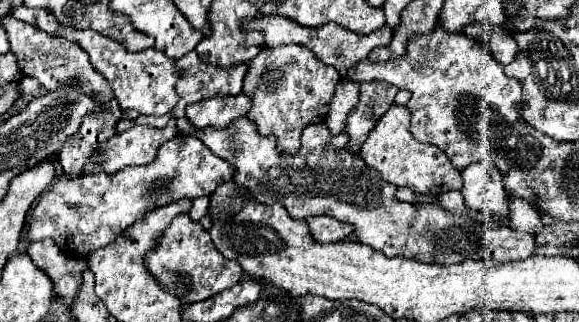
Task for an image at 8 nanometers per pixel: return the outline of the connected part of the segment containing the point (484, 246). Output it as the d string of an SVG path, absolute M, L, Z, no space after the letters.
M247 117L231 123L227 129L201 129L197 135L217 157L235 167L233 183L245 185L259 203L281 203L293 219L309 215L329 215L355 227L363 245L381 251L387 257L405 257L421 263L451 265L465 259L523 259L535 251L535 235L511 231L503 225L477 223L443 211L437 203L413 207L395 199L395 187L367 167L359 155L345 151L346 133L331 135L325 123L309 125L303 131L303 145L297 157L275 153L275 137L259 137Z

